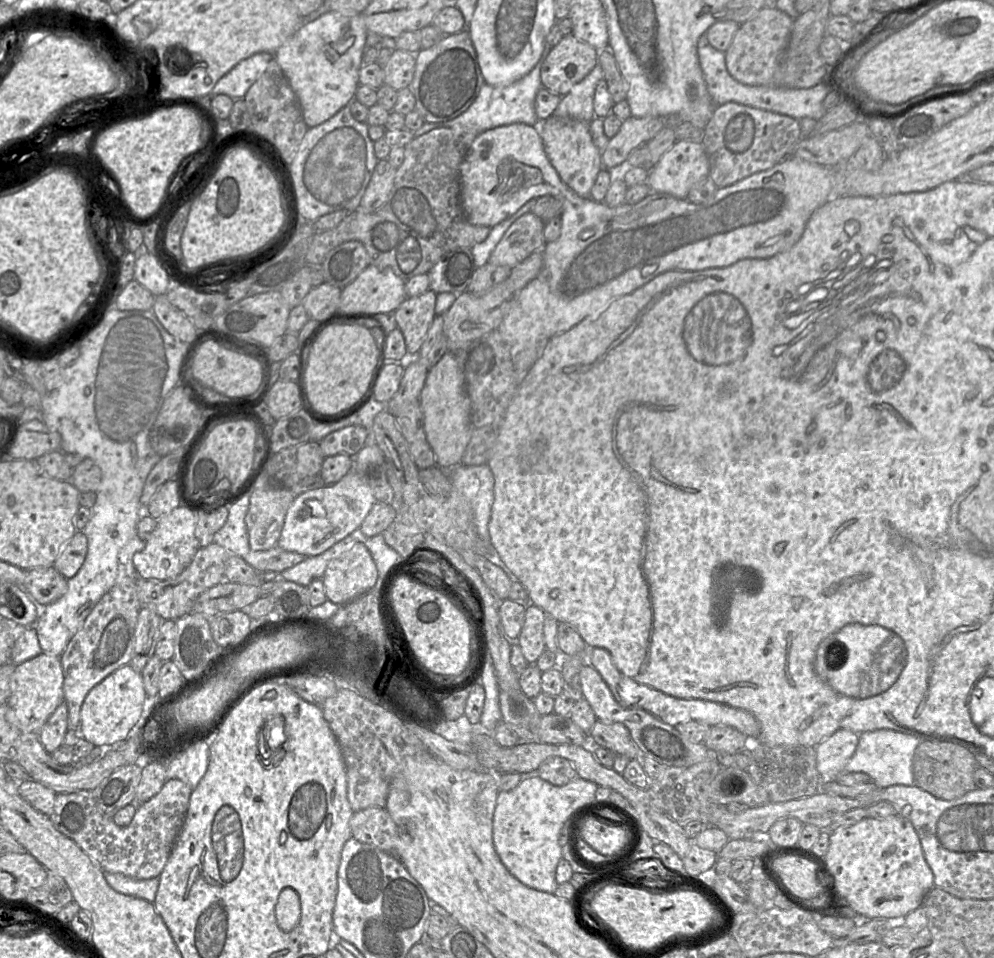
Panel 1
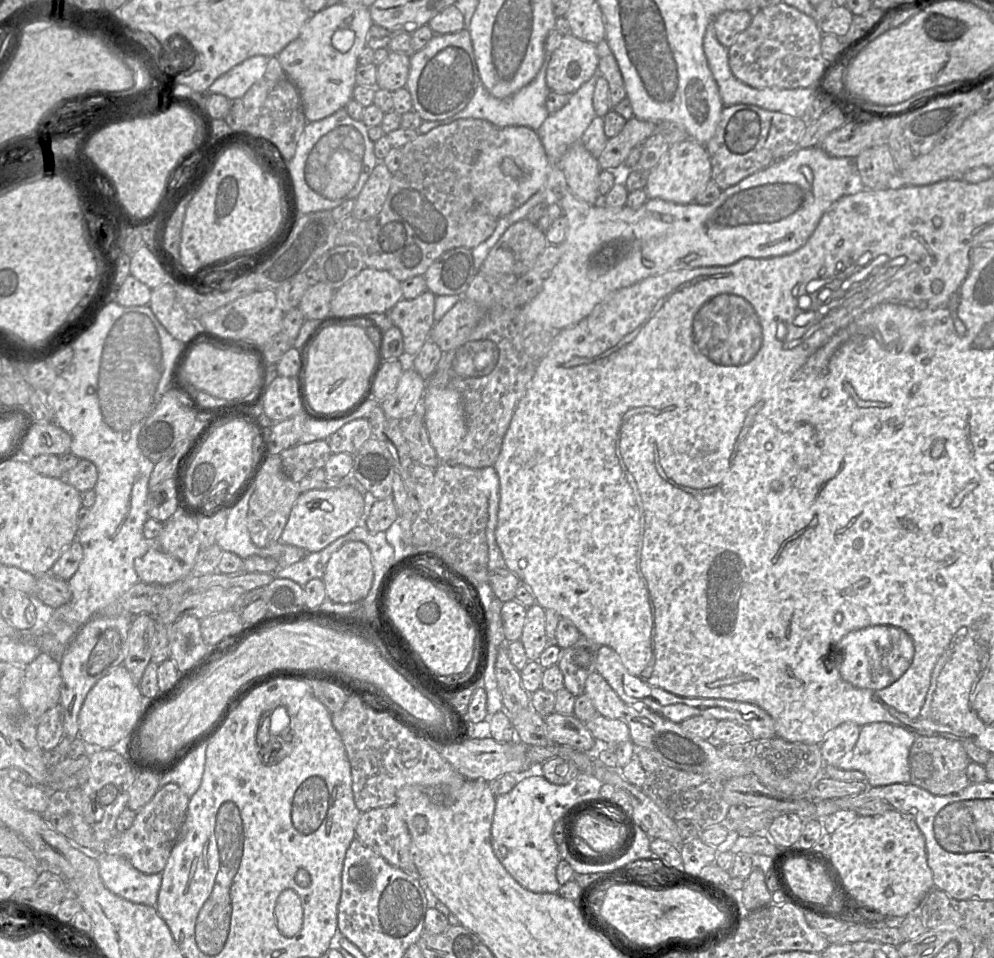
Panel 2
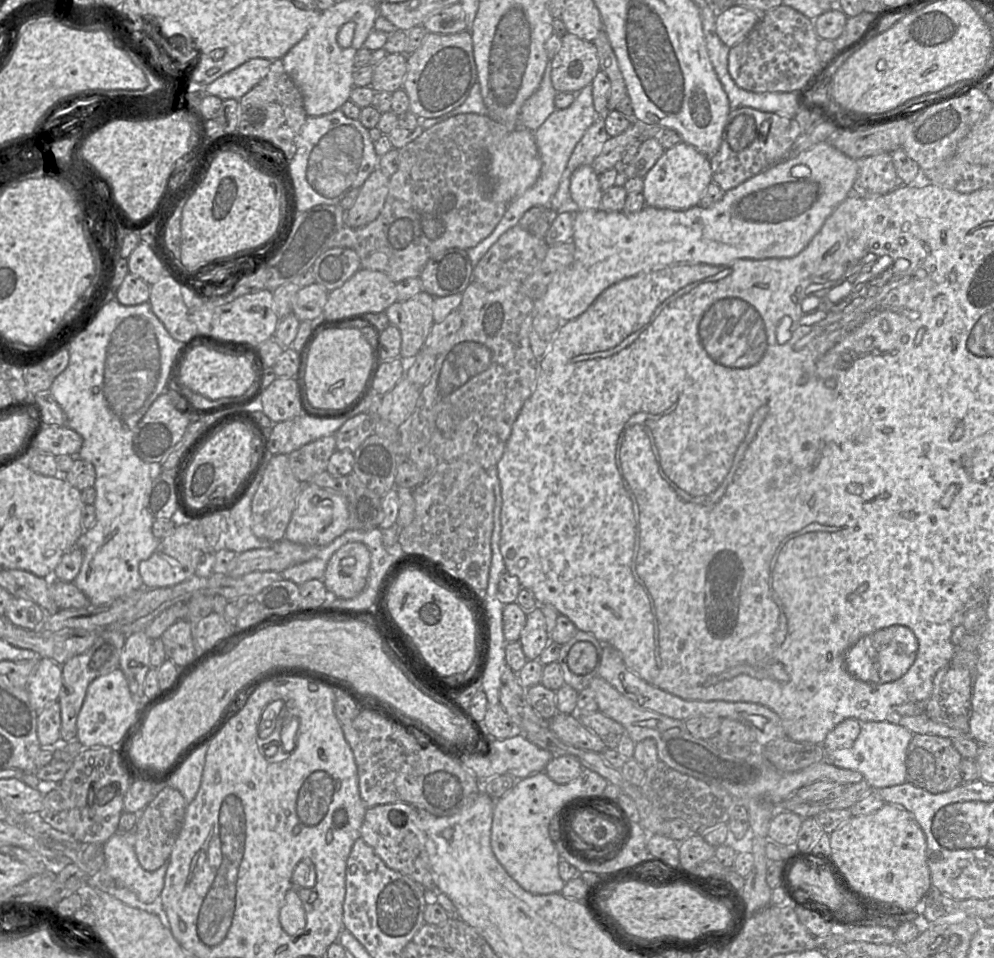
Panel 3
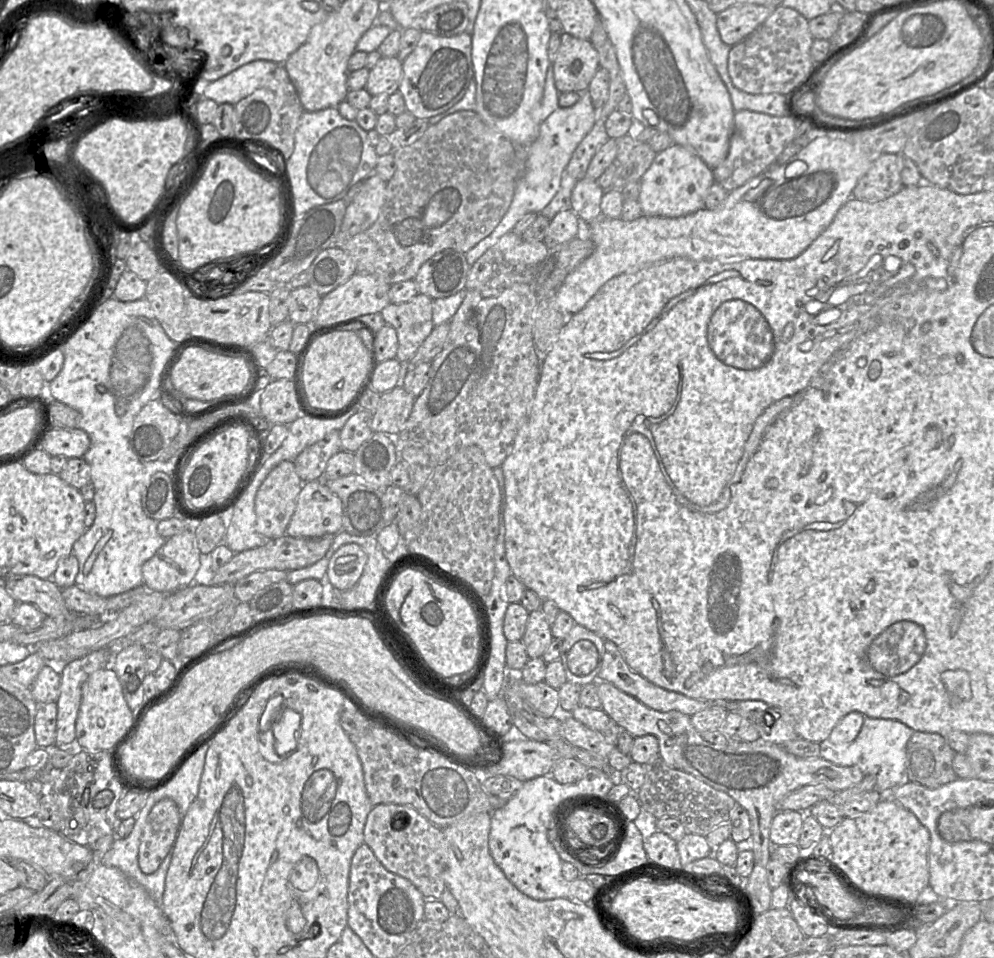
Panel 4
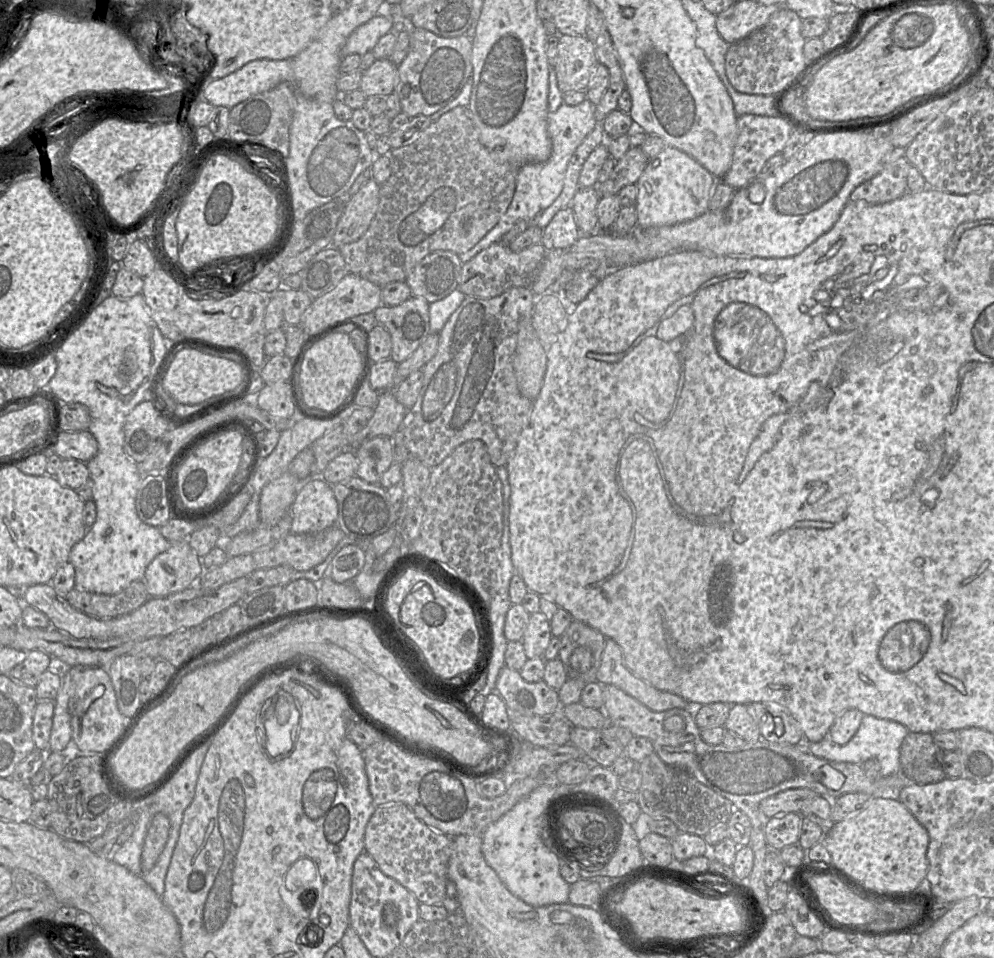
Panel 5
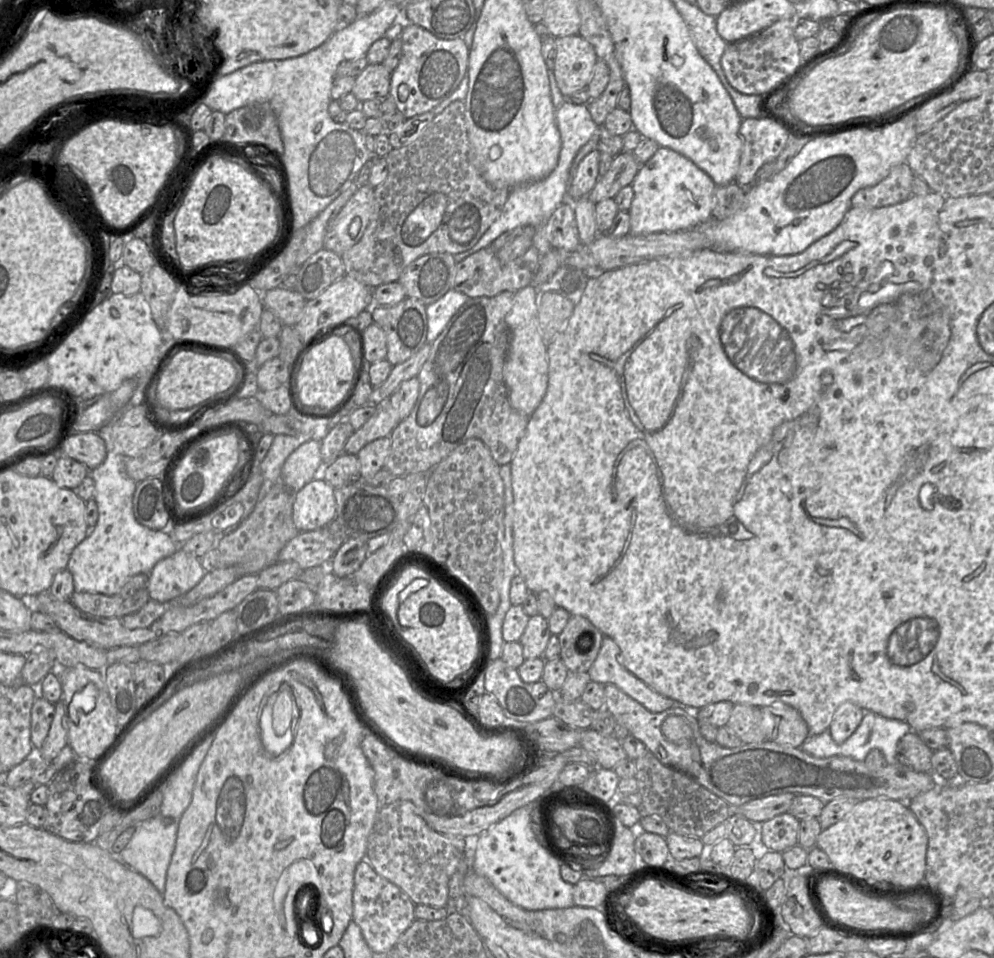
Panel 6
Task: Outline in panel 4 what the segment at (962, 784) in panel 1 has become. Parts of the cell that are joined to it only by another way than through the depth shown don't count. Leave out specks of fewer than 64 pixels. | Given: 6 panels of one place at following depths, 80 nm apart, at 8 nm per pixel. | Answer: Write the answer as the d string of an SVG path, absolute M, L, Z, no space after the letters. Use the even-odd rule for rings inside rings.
M914 731L906 746L905 781L929 789L955 781L952 761L956 752L938 733Z

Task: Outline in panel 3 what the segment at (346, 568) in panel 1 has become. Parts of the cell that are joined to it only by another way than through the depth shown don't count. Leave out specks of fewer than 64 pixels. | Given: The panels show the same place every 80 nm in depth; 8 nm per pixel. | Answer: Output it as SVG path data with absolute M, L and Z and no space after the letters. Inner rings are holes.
M348 542L331 556L322 580L331 597L352 599L365 588L369 571L368 548L361 542Z

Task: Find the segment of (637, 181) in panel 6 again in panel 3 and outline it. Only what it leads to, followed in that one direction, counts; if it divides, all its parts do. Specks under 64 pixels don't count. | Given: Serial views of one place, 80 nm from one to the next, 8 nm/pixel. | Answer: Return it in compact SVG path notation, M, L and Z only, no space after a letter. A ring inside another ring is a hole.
M682 141L665 150L643 179L642 193L647 206L659 209L687 210L699 204L705 190L712 182L710 159Z

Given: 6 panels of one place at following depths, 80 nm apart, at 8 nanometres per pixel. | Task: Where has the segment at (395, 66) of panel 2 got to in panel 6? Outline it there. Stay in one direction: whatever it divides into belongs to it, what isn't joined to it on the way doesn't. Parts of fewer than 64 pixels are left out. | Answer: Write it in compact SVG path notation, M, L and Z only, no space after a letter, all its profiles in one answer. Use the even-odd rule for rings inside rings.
M368 64L355 78L352 93L359 102L389 95L392 72L383 64Z

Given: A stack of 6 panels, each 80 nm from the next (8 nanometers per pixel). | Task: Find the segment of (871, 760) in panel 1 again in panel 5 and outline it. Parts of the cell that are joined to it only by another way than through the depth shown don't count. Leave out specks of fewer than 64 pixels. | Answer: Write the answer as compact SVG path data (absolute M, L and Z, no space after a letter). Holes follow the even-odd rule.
M866 714L862 718L857 732L846 744L834 743L828 732L821 741L808 743L807 750L816 757L834 762L862 764L869 759L876 759L880 764L880 775L885 777L901 773L900 746L908 733L908 728L901 723Z

